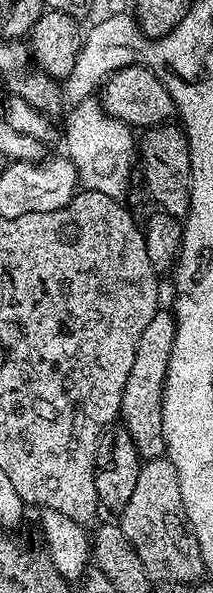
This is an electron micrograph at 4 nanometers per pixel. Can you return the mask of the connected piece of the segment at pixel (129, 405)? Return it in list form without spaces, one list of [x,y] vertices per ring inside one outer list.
[[[161,309],[145,325],[141,341],[133,357],[133,369],[129,369],[129,381],[125,381],[125,393],[121,393],[119,419],[121,425],[133,437],[139,450],[140,460],[161,459],[167,454],[165,433],[161,429],[163,420],[163,382],[169,369],[169,357],[173,353],[175,340],[175,317],[170,310]]]

